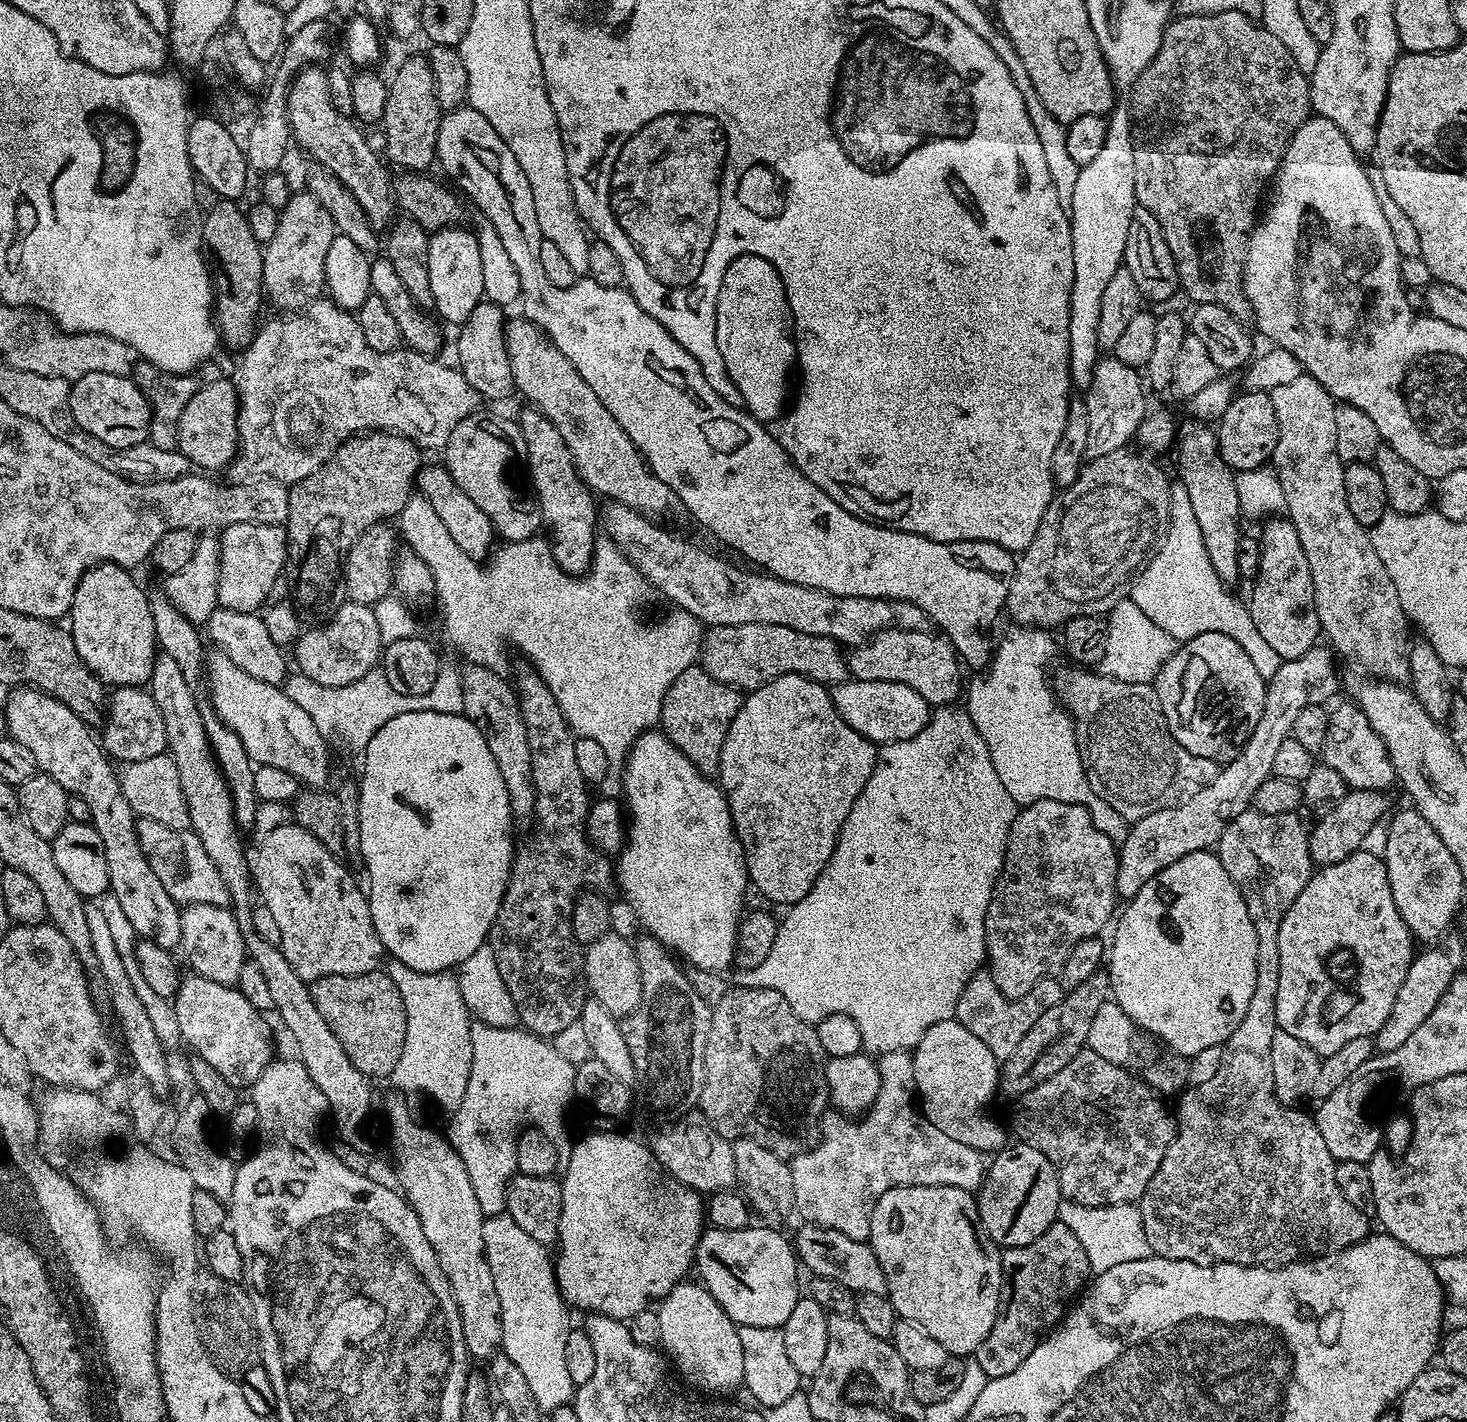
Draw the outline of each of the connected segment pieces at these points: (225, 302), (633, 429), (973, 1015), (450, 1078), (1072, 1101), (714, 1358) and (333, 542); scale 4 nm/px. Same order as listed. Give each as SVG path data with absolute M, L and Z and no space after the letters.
M217 199L215 203L216 205L214 205L209 212L205 211L203 213L202 227L204 230L204 243L206 245L207 251L210 253L211 259L214 261L214 264L214 259L216 259L217 266L224 271L224 284L217 283L214 288L214 319L216 321L216 331L220 333L220 344L223 345L223 347L226 346L228 348L237 348L237 350L243 350L248 348L250 346L250 342L256 337L258 321L261 319L261 317L259 318L260 303L263 305L266 300L264 295L264 279L262 278L262 262L264 261L264 253L262 251L262 244L256 241L254 238L254 230L252 229L252 221L250 219L249 213L245 211L245 209L243 212L243 210L239 208L241 205L234 200Z
M461 106L441 115L436 158L439 167L444 167L445 174L453 180L451 183L465 197L468 195L473 206L481 212L474 218L474 231L481 251L485 299L504 308L521 297L517 267L507 256L502 243L504 236L508 236L508 228L516 228L516 248L524 248L524 252L528 252L524 260L532 260L532 292L536 292L536 288L540 288L540 296L552 292L548 302L536 302L536 317L531 322L546 334L554 347L562 350L578 374L586 378L586 386L590 386L590 390L598 394L598 402L614 414L618 426L622 426L630 442L634 442L652 473L670 486L682 508L684 504L685 510L710 535L717 536L726 547L745 556L752 563L749 565L780 580L817 588L835 596L905 600L916 604L935 627L937 624L941 628L937 629L956 649L957 657L965 658L981 648L980 660L971 662L971 671L980 672L988 666L994 648L994 642L990 640L992 624L988 620L994 619L1007 605L1008 591L1016 573L1017 557L1013 553L985 540L939 544L918 534L898 532L895 528L885 528L851 516L834 502L834 498L814 486L806 474L798 471L779 439L765 431L764 425L758 423L751 412L728 404L710 390L710 382L706 382L698 362L657 320L638 306L627 287L611 288L589 278L577 279L570 288L552 285L539 258L539 244L544 235L538 226L538 214L534 214L530 181L526 174L522 174L522 166L518 166L518 158L514 158L510 146L498 138L498 130L494 130L478 110Z
M981 970L974 973L966 982L966 986L958 998L954 1018L962 1026L966 1026L966 1030L970 1030L970 1034L982 1038L982 1049L989 1057L1003 1062L1011 1058L1014 1050L1018 1050L1018 1042L1022 1042L1022 1038L1026 1038L1030 1026L1034 1026L1034 1022L1038 1022L1038 1018L1042 1018L1042 1014L1046 1014L1046 1010L1058 1006L1065 991L1059 979L1049 978L1038 982L1038 986L1034 986L1034 990L1030 990L1030 994L1017 1000L1011 1000L1006 998L1006 994L1002 994L1002 990L998 990L998 986L994 986L994 978L991 974L987 970Z
M392 960L386 971L402 994L402 1006L406 1006L408 1033L402 1046L402 1058L394 1066L390 1077L404 1092L421 1092L429 1096L448 1114L462 1106L466 1094L466 1082L470 1082L472 1061L472 1026L466 1002L462 998L460 981L451 971L419 972L410 970L402 962Z
M1085 1050L1074 1058L1070 1058L1070 1062L1066 1062L1066 1066L1062 1066L1062 1070L1058 1070L1058 1074L1050 1074L1050 1078L1046 1078L1046 1082L1038 1082L1038 1086L1034 1086L1034 1090L1026 1090L1026 1094L1015 1097L1016 1109L1012 1112L1012 1128L1016 1131L1015 1139L1026 1146L1034 1146L1034 1150L1042 1150L1042 1154L1046 1154L1046 1158L1050 1158L1050 1162L1058 1174L1058 1186L1063 1199L1095 1208L1136 1204L1144 1197L1146 1186L1150 1186L1150 1178L1154 1178L1158 1166L1162 1166L1162 1158L1166 1158L1166 1150L1172 1139L1176 1137L1176 1122L1173 1113L1171 1111L1168 1113L1168 1108L1164 1105L1167 1103L1153 1092L1137 1073L1135 1076L1134 1073L1128 1071L1132 1070L1114 1062L1106 1062L1106 1058L1102 1058L1102 1054L1094 1054L1091 1050Z
M688 1283L677 1284L659 1301L659 1347L666 1353L675 1371L694 1387L701 1388L704 1391L701 1393L720 1394L716 1392L732 1392L736 1387L739 1389L744 1383L740 1328L728 1317L726 1310L718 1306L703 1283Z
M365 432L351 436L314 474L288 488L286 588L305 617L331 620L346 602L344 563L350 546L370 526L399 517L402 506L414 494L416 475L422 467L420 455L420 445L407 436Z

